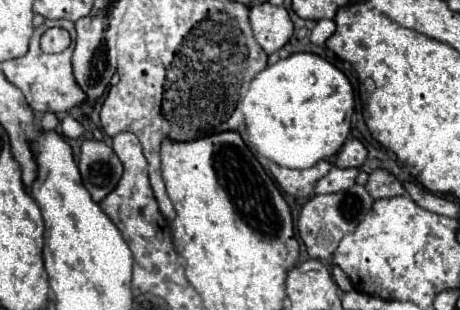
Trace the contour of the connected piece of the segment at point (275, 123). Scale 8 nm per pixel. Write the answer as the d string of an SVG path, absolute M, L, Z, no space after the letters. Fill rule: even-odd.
M293 53L265 67L251 81L245 99L227 123L231 129L225 131L236 128L255 158L273 177L273 163L289 169L307 169L335 155L349 137L354 104L353 87L335 65L313 53Z

